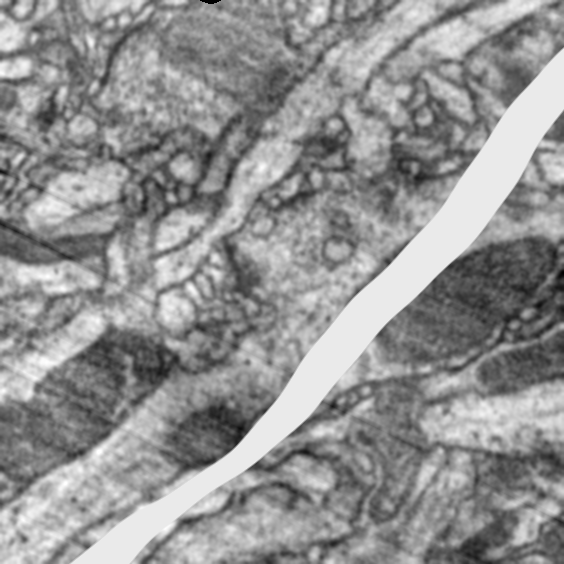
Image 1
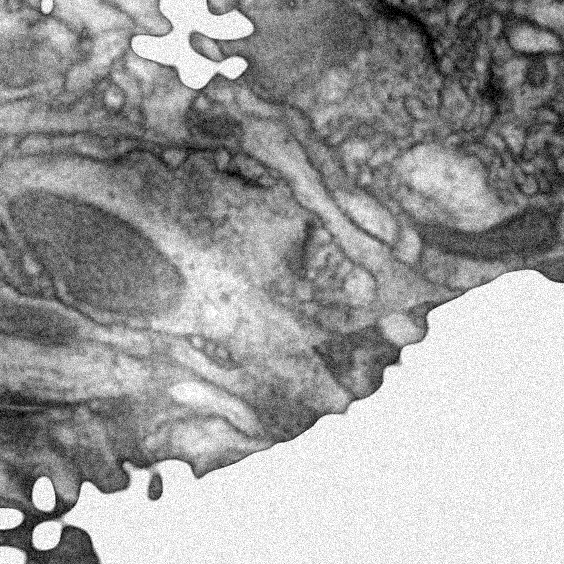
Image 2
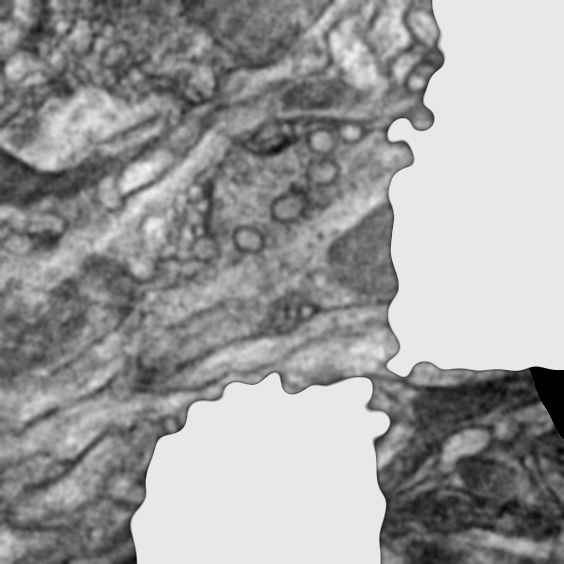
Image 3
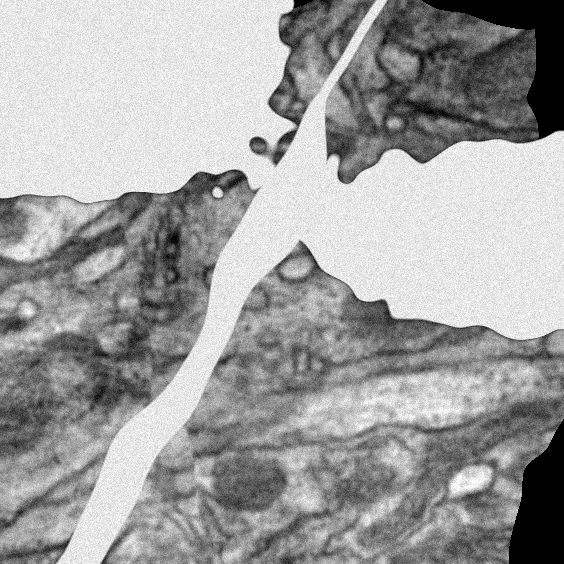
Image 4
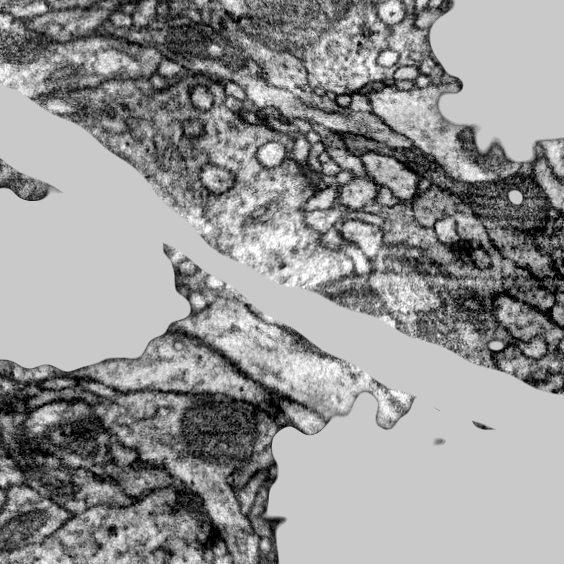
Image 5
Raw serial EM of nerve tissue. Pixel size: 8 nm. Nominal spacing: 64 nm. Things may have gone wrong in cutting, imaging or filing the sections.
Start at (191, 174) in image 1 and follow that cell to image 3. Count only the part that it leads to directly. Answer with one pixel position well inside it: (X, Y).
(66, 132)

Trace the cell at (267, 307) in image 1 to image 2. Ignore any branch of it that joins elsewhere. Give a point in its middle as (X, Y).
(300, 291)

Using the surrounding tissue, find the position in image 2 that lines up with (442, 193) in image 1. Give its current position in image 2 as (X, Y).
(92, 174)

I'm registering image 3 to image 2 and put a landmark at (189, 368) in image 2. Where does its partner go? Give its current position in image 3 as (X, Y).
(311, 339)

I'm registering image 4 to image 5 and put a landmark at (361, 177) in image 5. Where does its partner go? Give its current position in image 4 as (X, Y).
(124, 274)

